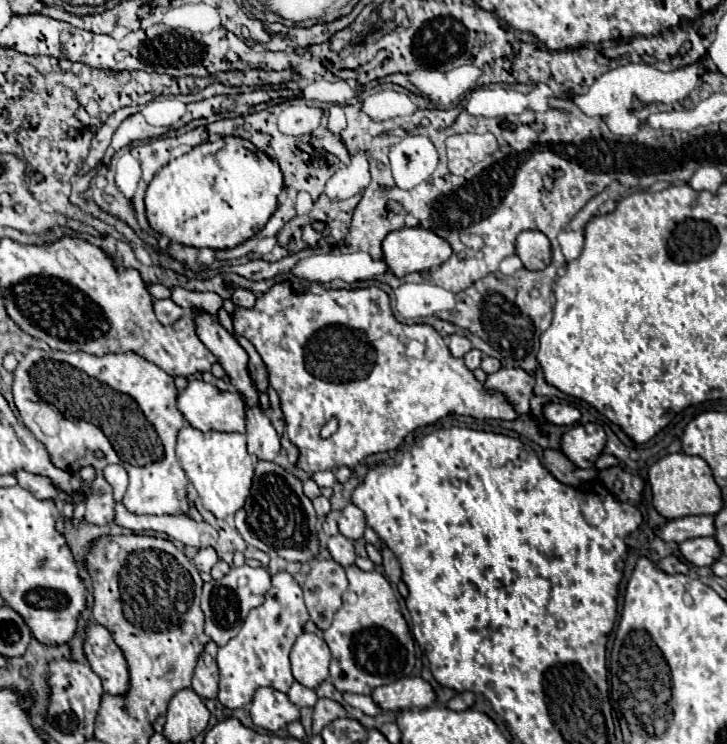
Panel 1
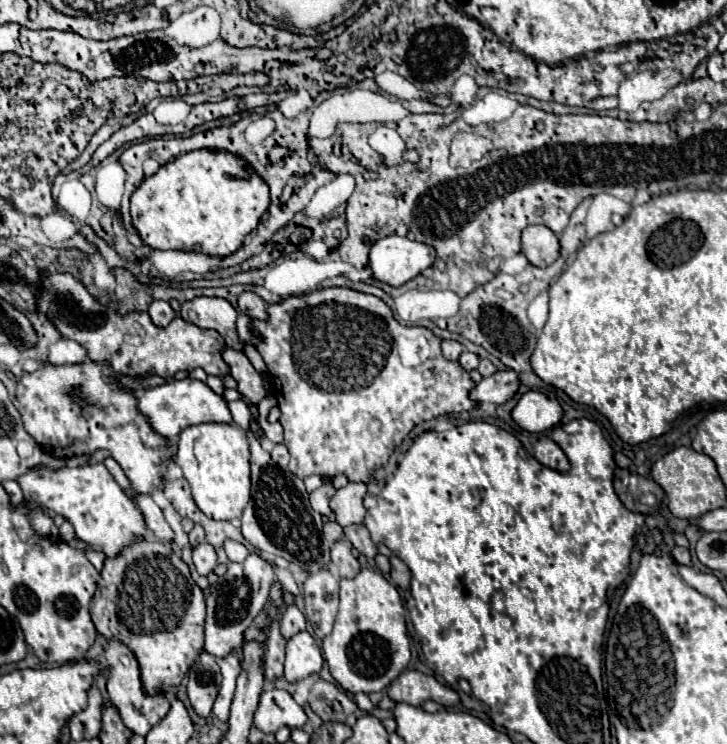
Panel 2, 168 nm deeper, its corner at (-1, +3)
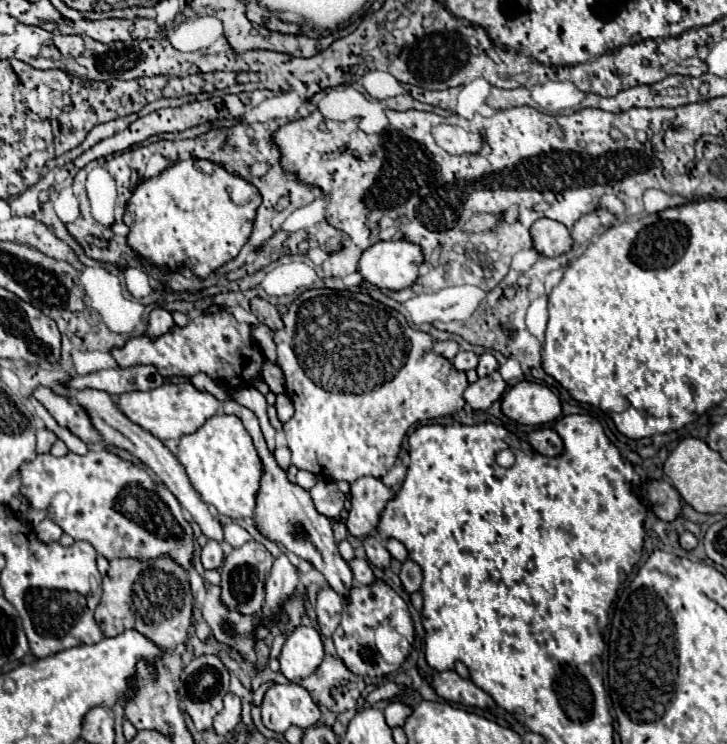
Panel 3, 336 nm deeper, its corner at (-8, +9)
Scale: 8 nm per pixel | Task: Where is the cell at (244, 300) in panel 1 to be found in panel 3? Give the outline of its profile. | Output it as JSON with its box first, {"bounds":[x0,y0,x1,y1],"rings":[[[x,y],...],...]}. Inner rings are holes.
{"bounds":[250,298,284,332],"rings":[[[254,298],[250,304],[252,304],[252,312],[254,312],[254,316],[258,318],[258,322],[266,324],[272,332],[284,328],[282,318],[280,318],[276,306],[272,306],[270,302],[266,302],[266,300],[262,300],[262,298]]]}

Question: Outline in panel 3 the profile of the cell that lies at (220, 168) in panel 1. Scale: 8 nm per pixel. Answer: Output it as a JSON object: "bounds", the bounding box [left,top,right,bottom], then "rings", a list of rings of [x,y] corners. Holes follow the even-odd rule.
{"bounds":[124,158,258,278],"rings":[[[188,158],[188,160],[182,160],[182,162],[176,162],[172,164],[166,172],[162,172],[160,176],[156,178],[150,178],[150,180],[144,180],[140,182],[140,186],[134,190],[132,198],[128,200],[126,204],[126,212],[124,212],[124,224],[130,228],[128,232],[128,246],[144,260],[148,260],[150,264],[158,266],[158,268],[166,268],[170,272],[176,272],[178,268],[190,268],[194,272],[196,278],[208,278],[216,268],[220,268],[222,264],[230,262],[232,258],[238,256],[240,248],[246,244],[246,240],[250,238],[252,234],[252,226],[254,226],[254,216],[256,216],[256,208],[258,208],[258,190],[254,190],[254,186],[242,178],[234,178],[230,176],[222,166],[214,166],[212,162],[198,162],[196,158]]]}

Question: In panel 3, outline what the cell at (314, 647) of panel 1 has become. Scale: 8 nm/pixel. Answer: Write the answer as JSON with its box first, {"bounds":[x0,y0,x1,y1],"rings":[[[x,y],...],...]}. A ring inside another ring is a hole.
{"bounds":[278,626,324,682],"rings":[[[298,626],[298,630],[286,638],[278,656],[280,672],[290,682],[298,682],[310,676],[320,666],[322,658],[324,648],[318,630],[314,626]]]}

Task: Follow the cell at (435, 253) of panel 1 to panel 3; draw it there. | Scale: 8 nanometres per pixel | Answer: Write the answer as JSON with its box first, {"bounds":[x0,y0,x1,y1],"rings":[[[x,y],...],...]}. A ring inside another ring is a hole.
{"bounds":[358,240,422,290],"rings":[[[388,240],[370,246],[358,262],[362,278],[380,290],[404,290],[418,278],[422,252],[406,240]]]}

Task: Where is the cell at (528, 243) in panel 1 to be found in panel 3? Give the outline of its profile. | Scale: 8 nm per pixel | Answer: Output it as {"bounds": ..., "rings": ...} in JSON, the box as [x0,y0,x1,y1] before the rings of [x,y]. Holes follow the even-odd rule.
{"bounds":[532,218,572,256],"rings":[[[540,218],[532,224],[532,238],[534,248],[542,256],[560,256],[572,248],[570,230],[550,218]]]}

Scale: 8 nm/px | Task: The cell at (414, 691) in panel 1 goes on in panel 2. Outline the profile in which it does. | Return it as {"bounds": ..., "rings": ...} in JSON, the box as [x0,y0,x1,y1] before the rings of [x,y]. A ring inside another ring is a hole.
{"bounds":[389,670,459,706],"rings":[[[405,670],[389,686],[389,698],[393,702],[405,702],[411,706],[419,706],[427,700],[439,702],[443,706],[453,706],[459,702],[459,696],[453,688],[443,686],[433,676],[427,676],[417,670]]]}

